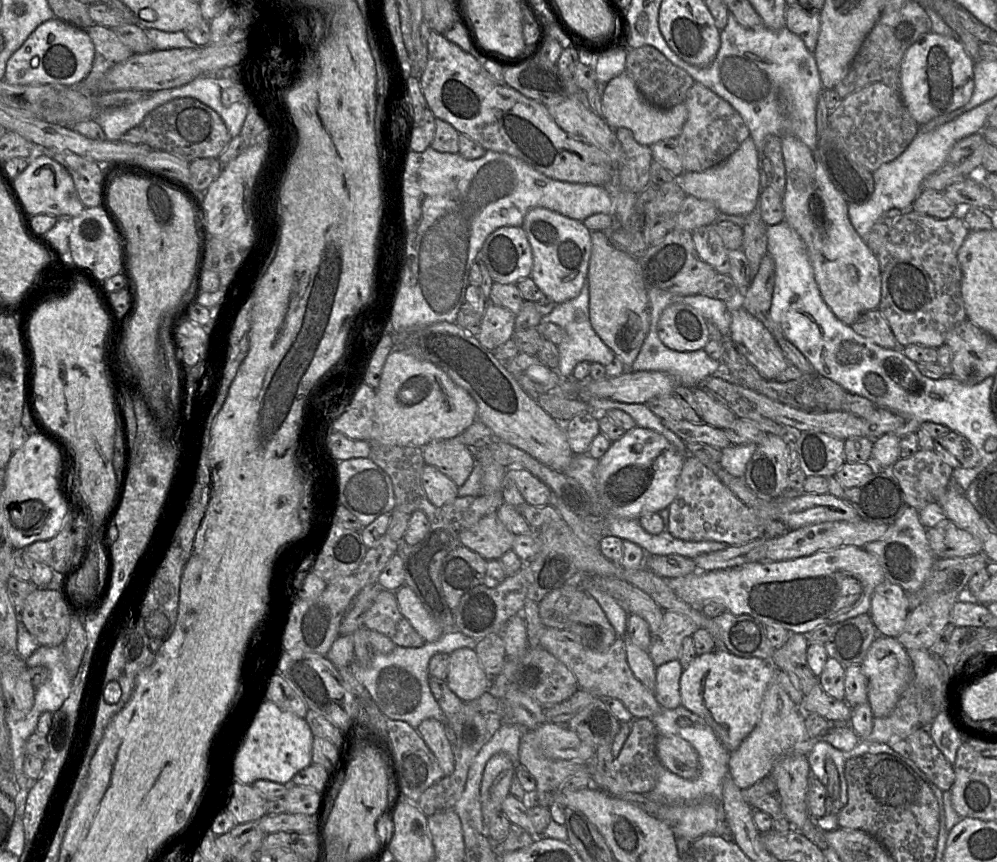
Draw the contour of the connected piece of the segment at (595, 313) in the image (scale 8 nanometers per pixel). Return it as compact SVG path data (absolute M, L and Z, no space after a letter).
M592 232L589 260L589 319L599 338L626 368L637 358L649 328L649 304L639 259L614 247L606 232Z

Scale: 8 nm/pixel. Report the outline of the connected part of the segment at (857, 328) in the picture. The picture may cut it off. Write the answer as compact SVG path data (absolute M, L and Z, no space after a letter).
M878 309L861 314L858 319L851 324L851 328L857 334L881 347L887 349L900 348L889 323Z

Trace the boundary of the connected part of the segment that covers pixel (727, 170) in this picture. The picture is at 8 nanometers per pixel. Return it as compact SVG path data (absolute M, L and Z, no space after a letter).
M747 138L740 147L722 163L700 172L685 172L675 181L686 195L712 202L719 212L746 216L758 205L760 186L760 154L754 140Z

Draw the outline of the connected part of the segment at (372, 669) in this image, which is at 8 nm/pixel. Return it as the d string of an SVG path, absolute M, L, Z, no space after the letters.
M459 631L445 632L437 641L426 643L419 648L407 648L395 646L388 654L374 654L367 667L361 667L357 661L353 660L351 671L356 680L368 691L371 699L377 705L379 710L389 719L404 721L417 728L425 719L436 719L445 723L445 716L439 704L435 700L429 687L428 664L431 658L439 653L451 654L460 648L474 649L476 640L462 634Z

